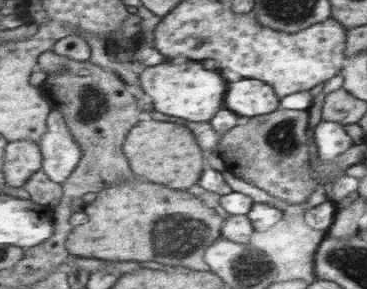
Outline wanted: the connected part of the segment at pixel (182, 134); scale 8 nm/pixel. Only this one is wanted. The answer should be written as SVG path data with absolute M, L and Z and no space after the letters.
M138 122L138 126L130 132L130 138L126 140L125 155L130 159L132 170L136 174L182 191L194 184L198 185L207 167L204 158L206 154L192 130L174 122Z

